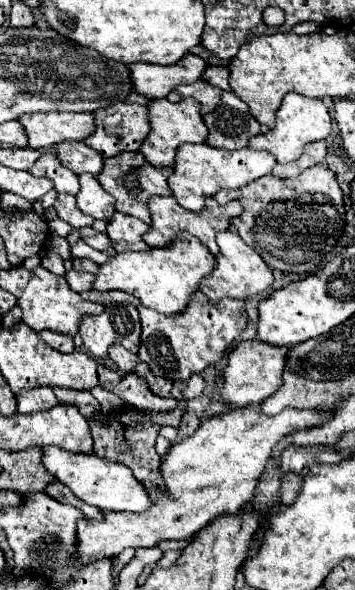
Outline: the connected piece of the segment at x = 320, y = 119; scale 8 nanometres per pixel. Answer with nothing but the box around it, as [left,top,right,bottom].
[248,92,332,164]

